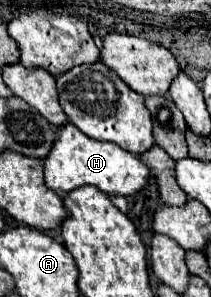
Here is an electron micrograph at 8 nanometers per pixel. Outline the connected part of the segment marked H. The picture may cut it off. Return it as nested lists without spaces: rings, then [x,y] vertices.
[[[66,124],[58,128],[58,138],[44,160],[44,176],[48,182],[48,188],[54,192],[68,194],[80,186],[96,186],[104,194],[120,194],[120,196],[132,196],[148,186],[150,180],[150,168],[130,152],[124,152],[118,144],[112,142],[98,142],[88,136],[84,136],[74,124]]]

